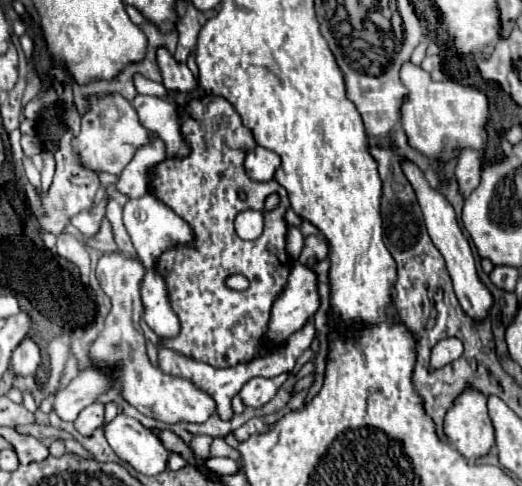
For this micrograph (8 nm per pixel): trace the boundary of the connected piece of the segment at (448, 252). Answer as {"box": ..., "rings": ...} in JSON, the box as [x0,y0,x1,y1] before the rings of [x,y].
{"box":[401,161,493,319],"rings":[[[403,161],[401,163],[403,167],[403,173],[405,177],[409,179],[411,187],[415,189],[415,195],[417,195],[417,201],[421,205],[421,211],[423,211],[423,219],[425,219],[425,227],[429,231],[429,237],[433,239],[433,245],[441,251],[445,263],[447,263],[447,271],[451,275],[451,281],[453,281],[453,287],[455,287],[455,295],[461,303],[461,307],[465,309],[465,313],[473,319],[483,319],[489,311],[489,307],[493,305],[493,297],[491,293],[487,291],[487,287],[479,281],[477,277],[477,271],[475,271],[475,263],[473,263],[473,255],[471,255],[471,247],[467,243],[467,239],[463,237],[461,229],[459,229],[459,223],[457,223],[457,217],[455,217],[455,211],[451,207],[451,203],[445,199],[445,195],[439,191],[439,189],[433,189],[423,171],[411,163],[411,161]]]}

